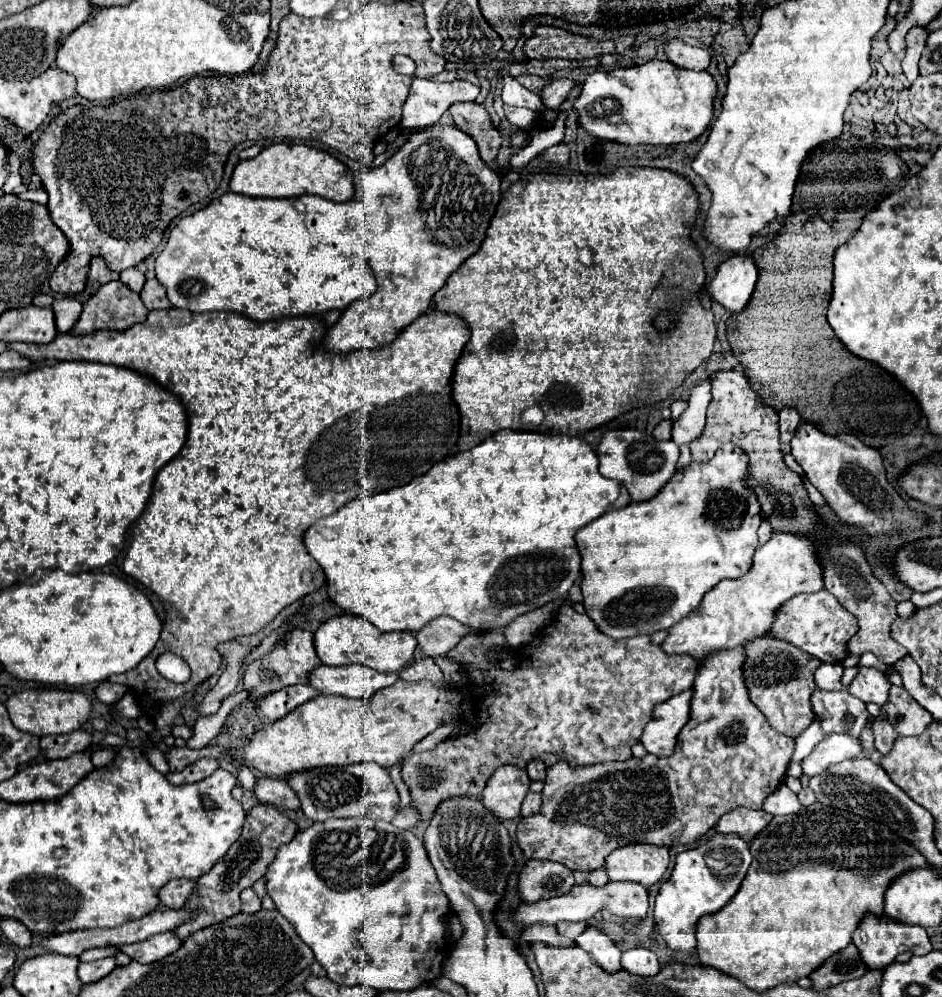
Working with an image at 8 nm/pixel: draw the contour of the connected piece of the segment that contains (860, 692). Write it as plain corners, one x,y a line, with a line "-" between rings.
859,666
859,672
849,686
849,694
853,694
855,698
859,698
863,702
875,702
875,704
867,704
867,710
873,718
877,718
877,716
881,716
879,706
883,706
887,702
889,688
891,688
891,684
883,672
879,672
877,668

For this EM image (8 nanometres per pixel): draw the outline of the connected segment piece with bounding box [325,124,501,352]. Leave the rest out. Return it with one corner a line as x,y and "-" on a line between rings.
435,124
431,128
425,128
425,130
411,130
405,144
379,168
371,168
363,174
361,178
361,186
359,186
359,198
361,202
365,204
365,222
363,222
363,232
361,232
361,238
365,242
365,252
369,254
369,264
371,264
371,270
375,274
375,280
377,280
377,290
365,298
363,304
351,304
345,314
339,318
339,322
335,326
329,328
329,334
325,336
325,346
331,350
331,352
351,352
351,350
361,350
361,348
375,348
375,346
381,346
381,344
389,344
391,340
397,338
397,334
401,330
405,330
415,318
419,318
423,312
427,312
431,308
431,302
433,302
433,296
445,286
445,280
451,272
455,272
471,254
475,254
475,250
481,246
481,242
485,240
485,230
489,226
489,220
491,216
495,214
495,206
499,202
499,176
481,160
479,152
477,152
477,144
475,140
469,136
469,134
463,134
459,128
455,126
441,126
441,124

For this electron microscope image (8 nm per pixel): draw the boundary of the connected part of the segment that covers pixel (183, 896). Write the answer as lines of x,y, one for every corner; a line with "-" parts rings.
171,880
169,884
165,884
161,890
159,890
159,900
163,906
167,908
181,908
187,898
191,896
191,892
195,890
195,882
193,880

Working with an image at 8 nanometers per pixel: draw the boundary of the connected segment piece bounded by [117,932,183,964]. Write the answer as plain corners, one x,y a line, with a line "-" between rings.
173,932
167,934
159,934
159,936
151,936
143,942
135,942
135,944
123,944
117,946
123,954
127,954
129,958
141,962
141,964
151,964
157,960
163,960
165,956
173,954
175,948
179,948
183,944
183,940
179,936
175,936

